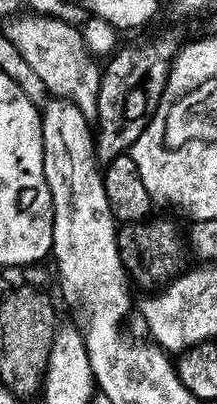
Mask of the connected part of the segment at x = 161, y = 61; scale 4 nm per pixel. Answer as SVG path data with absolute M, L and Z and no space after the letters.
M162 35L151 45L123 46L107 60L100 79L94 133L96 160L101 166L123 156L142 136L163 93L167 92L169 71L179 50L180 43Z

